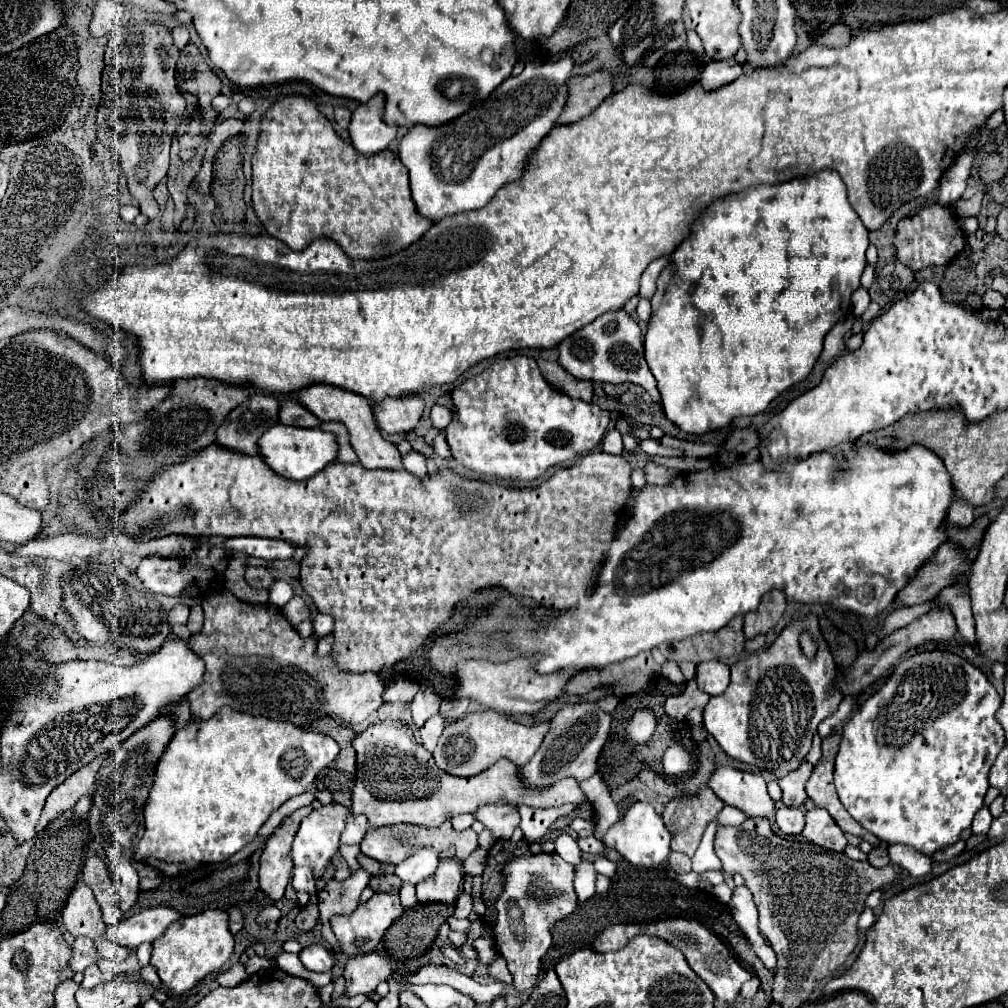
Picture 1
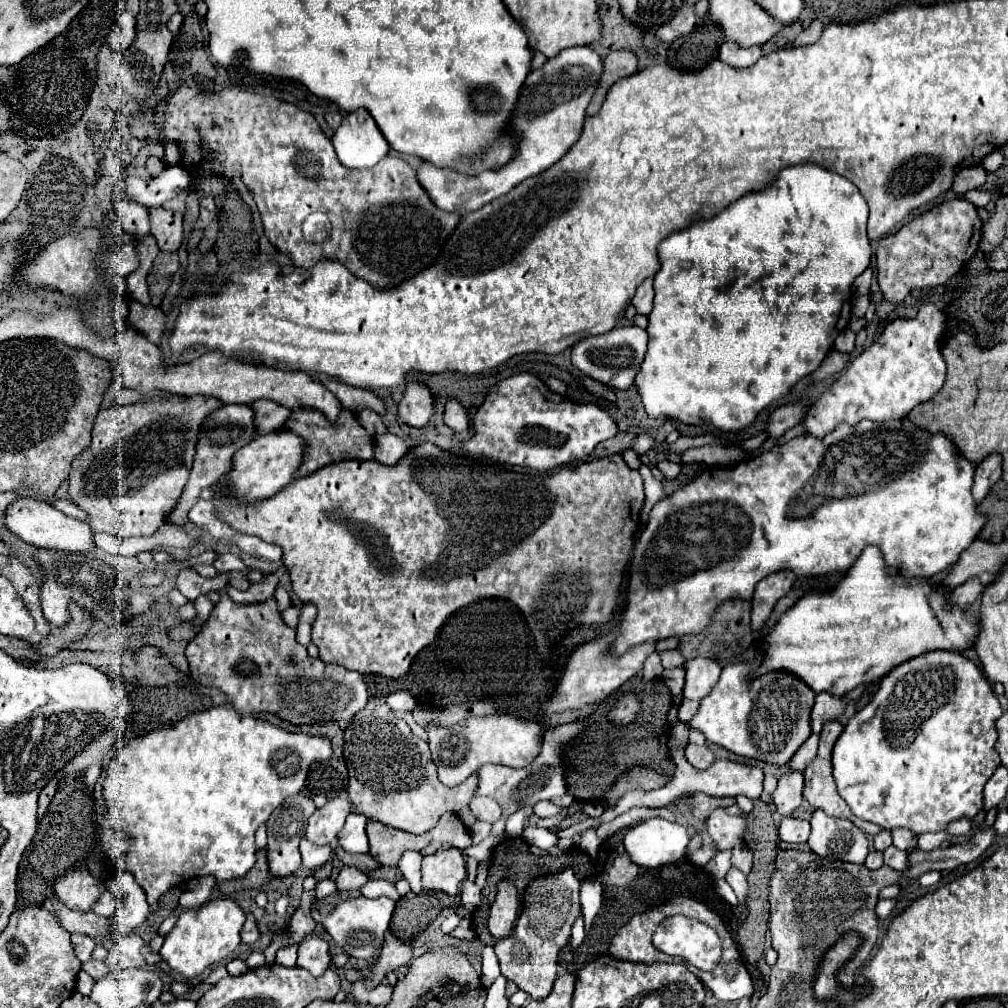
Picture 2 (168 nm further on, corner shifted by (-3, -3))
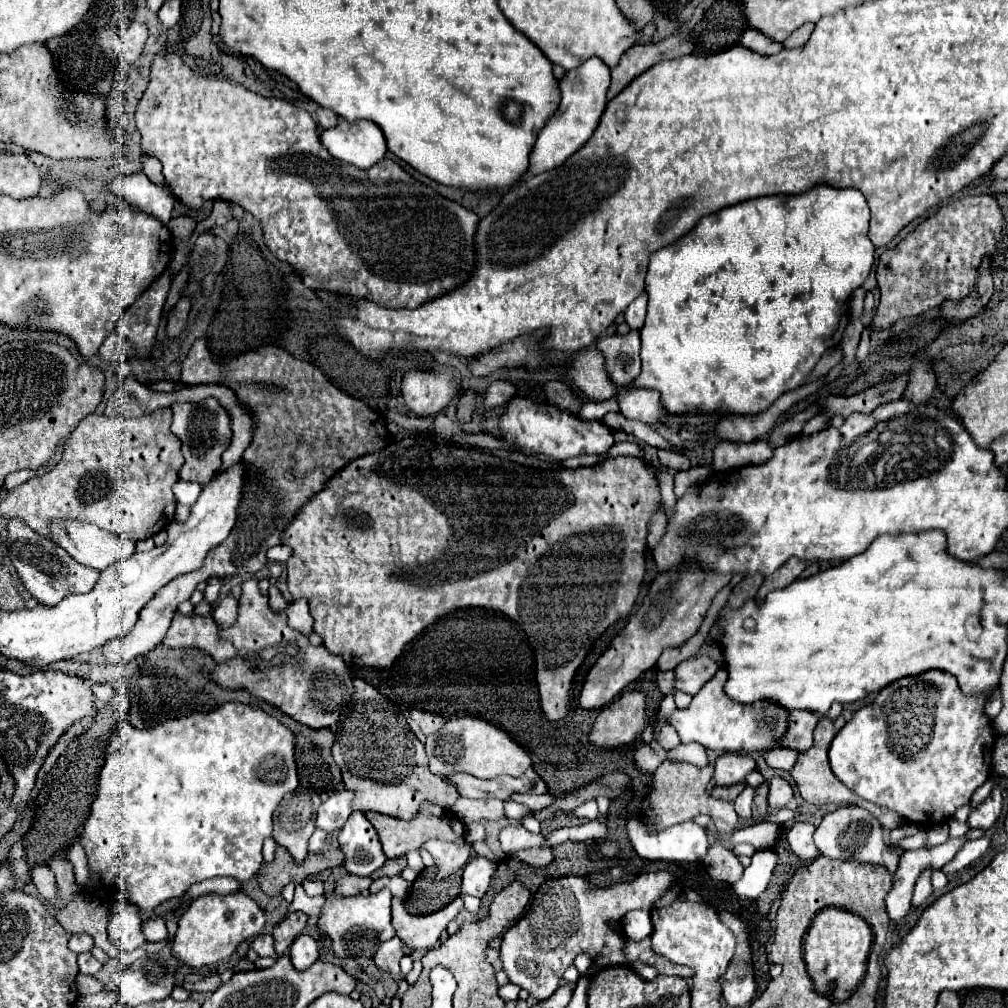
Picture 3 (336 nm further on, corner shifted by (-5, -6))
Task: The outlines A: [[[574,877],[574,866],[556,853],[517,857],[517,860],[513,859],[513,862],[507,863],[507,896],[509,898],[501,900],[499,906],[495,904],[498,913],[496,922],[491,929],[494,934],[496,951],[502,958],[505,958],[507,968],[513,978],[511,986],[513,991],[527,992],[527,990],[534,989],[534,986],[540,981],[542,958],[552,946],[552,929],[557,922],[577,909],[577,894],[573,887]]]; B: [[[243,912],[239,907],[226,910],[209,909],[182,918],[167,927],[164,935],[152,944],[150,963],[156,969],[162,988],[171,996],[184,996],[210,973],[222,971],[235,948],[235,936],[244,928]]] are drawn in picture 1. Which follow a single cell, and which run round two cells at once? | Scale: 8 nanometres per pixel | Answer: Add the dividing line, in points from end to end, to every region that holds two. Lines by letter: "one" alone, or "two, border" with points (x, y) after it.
A: one
B: two, border (226, 910), (228, 914), (228, 928), (235, 935)

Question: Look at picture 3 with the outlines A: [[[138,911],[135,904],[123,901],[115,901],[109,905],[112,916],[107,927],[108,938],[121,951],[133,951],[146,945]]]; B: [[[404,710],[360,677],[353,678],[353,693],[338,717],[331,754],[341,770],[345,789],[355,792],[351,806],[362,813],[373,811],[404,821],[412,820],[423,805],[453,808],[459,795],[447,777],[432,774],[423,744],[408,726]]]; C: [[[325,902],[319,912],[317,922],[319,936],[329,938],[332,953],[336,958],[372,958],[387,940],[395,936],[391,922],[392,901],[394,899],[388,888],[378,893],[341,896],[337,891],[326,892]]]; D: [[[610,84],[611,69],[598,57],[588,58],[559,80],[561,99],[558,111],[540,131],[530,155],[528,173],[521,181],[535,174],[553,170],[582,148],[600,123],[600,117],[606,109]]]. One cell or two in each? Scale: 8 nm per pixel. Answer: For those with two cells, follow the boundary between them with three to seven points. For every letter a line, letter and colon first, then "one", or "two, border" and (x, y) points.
A: one
B: one
C: one
D: one

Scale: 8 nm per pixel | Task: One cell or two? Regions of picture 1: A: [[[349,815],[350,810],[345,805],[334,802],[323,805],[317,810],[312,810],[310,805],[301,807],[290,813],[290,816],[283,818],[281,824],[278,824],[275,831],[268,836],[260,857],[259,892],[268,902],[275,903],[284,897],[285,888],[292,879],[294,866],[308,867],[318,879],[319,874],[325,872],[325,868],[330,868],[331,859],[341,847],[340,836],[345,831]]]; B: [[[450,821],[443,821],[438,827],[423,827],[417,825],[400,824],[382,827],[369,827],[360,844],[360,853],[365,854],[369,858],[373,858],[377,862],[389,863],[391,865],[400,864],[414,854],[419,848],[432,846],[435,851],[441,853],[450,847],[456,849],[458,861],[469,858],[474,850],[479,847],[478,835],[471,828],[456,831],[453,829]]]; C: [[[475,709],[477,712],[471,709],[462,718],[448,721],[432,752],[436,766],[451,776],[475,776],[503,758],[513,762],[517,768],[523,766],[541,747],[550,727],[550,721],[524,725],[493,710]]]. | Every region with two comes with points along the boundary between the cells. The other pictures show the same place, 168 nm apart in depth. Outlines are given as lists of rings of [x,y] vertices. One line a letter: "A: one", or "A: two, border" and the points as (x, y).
A: two, border (312, 810), (300, 820), (296, 834), (292, 839), (289, 855), (294, 865)
B: one
C: one

